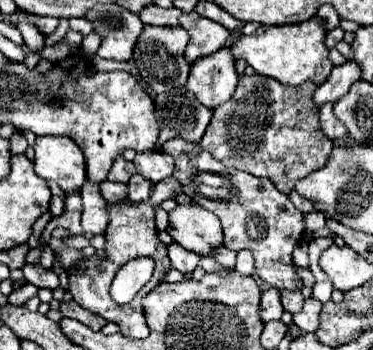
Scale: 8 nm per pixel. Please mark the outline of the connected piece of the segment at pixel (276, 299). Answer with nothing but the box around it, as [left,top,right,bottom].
[261,289,283,323]

